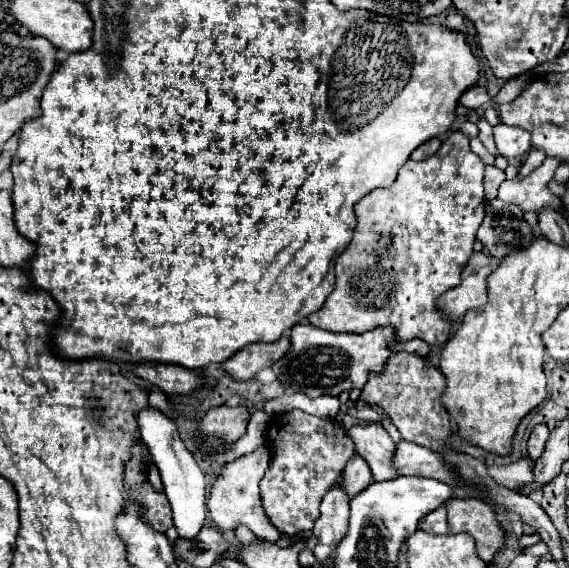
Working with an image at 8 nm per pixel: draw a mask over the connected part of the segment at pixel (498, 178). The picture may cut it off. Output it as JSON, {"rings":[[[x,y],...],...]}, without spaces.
{"rings":[[[487,167],[485,169],[485,199],[491,201],[497,197],[497,189],[499,189],[499,183],[505,181],[505,173],[497,167]]]}

